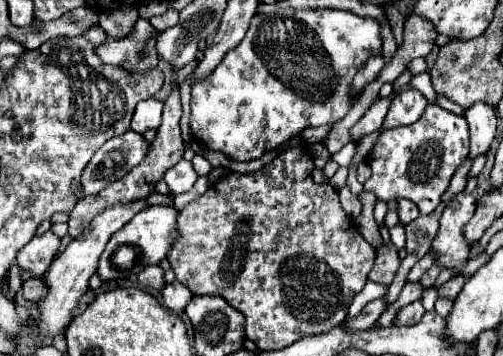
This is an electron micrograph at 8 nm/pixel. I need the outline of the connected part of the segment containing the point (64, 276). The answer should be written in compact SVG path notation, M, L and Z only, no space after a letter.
M152 191L146 199L136 199L132 203L116 203L114 207L108 207L106 211L102 211L98 217L94 217L94 221L84 229L82 235L78 235L76 239L72 239L68 243L68 247L64 249L64 253L60 253L48 273L44 275L46 283L48 283L48 295L38 301L38 311L40 311L40 333L48 333L48 335L58 335L64 333L64 327L70 323L70 309L74 309L80 301L80 297L88 291L88 279L96 273L98 267L98 259L106 247L106 243L110 241L110 237L124 225L128 223L128 219L132 219L132 215L136 215L138 211L146 209L148 205L167 205L173 206L174 202L168 195L160 195L156 191Z

